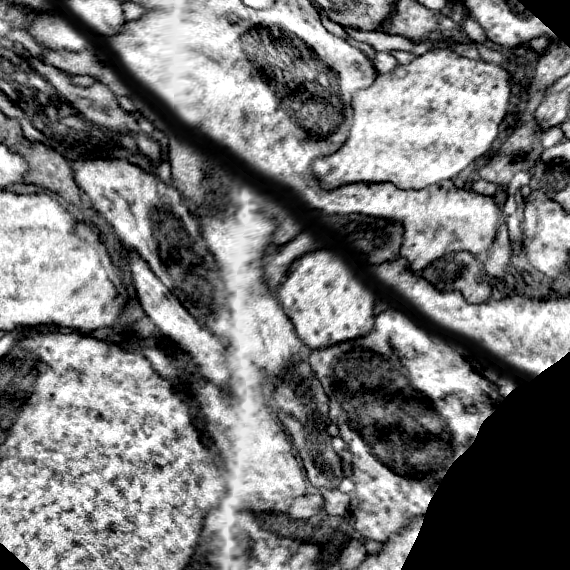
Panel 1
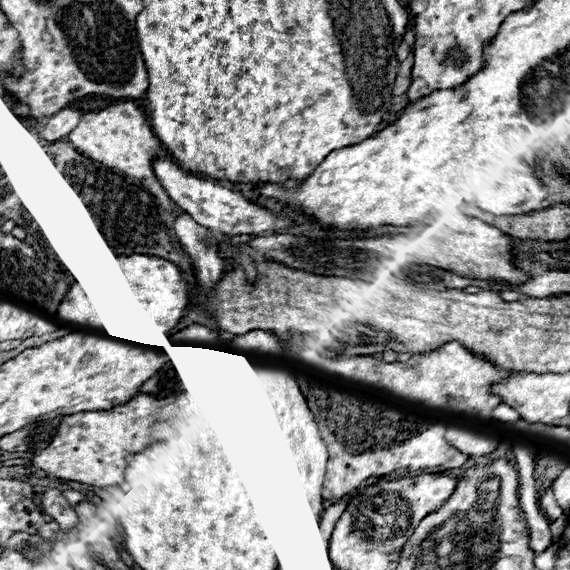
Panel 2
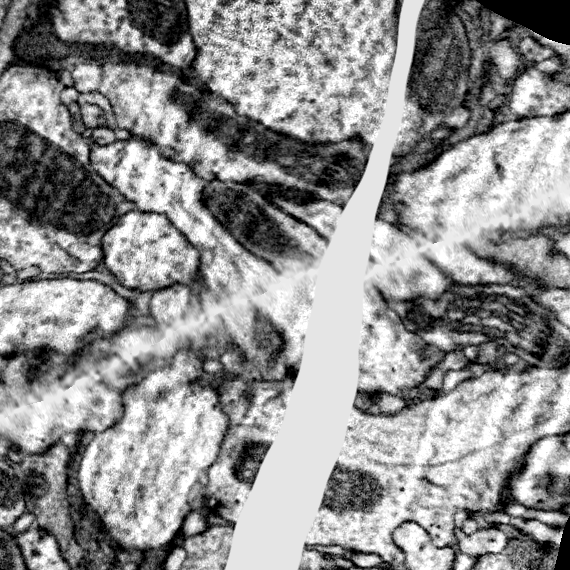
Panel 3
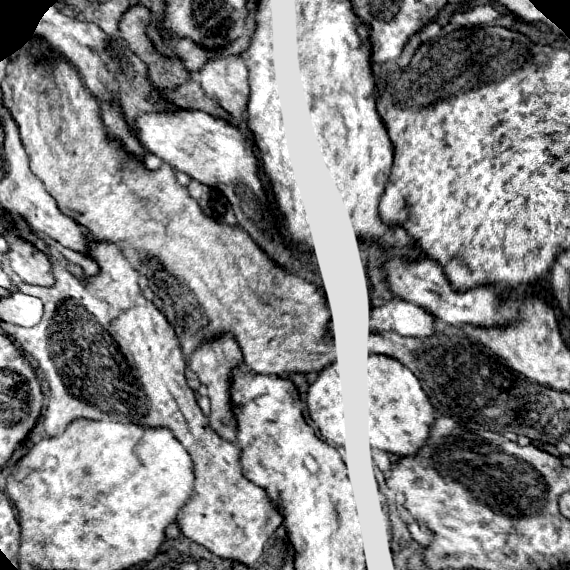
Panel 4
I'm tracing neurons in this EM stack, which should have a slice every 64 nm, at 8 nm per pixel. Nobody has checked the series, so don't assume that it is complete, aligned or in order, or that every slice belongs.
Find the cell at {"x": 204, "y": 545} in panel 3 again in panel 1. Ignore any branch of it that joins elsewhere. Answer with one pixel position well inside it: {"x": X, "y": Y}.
{"x": 409, "y": 17}

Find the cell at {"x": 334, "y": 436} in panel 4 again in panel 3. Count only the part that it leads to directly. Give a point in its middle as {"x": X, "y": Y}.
{"x": 146, "y": 251}

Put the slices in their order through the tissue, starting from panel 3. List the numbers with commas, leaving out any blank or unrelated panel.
3, 1, 2, 4

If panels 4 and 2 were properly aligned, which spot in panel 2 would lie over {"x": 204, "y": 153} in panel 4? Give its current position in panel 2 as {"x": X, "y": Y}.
{"x": 471, "y": 258}

